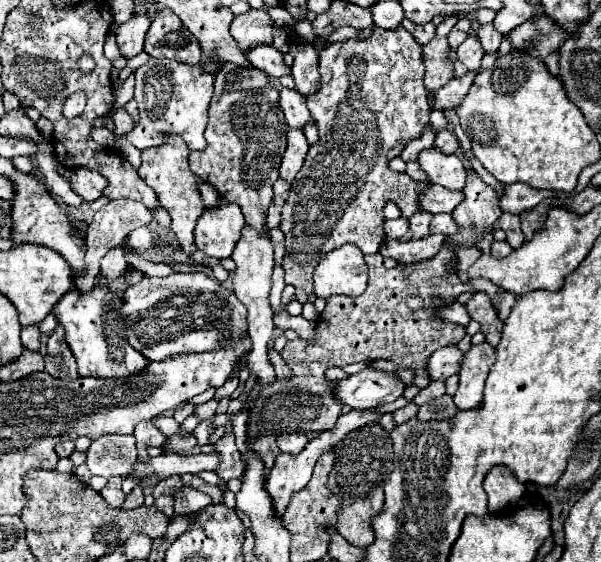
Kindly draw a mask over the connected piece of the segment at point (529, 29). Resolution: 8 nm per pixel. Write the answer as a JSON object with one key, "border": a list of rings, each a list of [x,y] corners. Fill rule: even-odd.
{"border":[[[540,16],[538,22],[524,22],[522,26],[510,32],[512,48],[520,48],[530,56],[544,60],[552,50],[560,48],[560,42],[566,40],[566,32],[554,24],[554,20],[546,20]]]}

